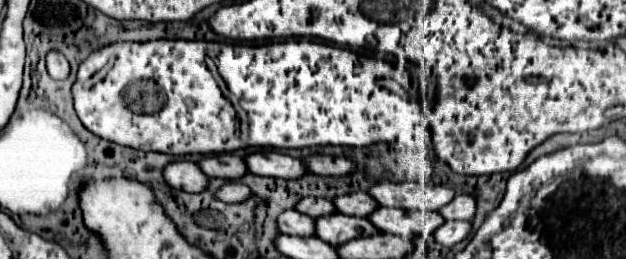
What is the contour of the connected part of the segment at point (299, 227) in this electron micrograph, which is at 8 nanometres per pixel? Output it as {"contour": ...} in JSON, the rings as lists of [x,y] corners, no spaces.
{"contour":[[[284,210],[278,218],[278,232],[290,234],[290,236],[314,236],[314,218],[304,216],[296,210]]]}

